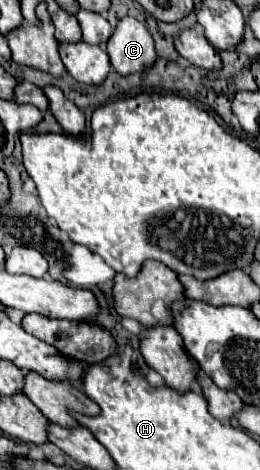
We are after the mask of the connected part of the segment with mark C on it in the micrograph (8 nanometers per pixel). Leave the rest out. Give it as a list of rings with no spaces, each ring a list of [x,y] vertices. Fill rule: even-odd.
[[[130,17],[120,19],[114,29],[108,41],[108,55],[112,67],[124,77],[150,69],[158,59],[152,35],[142,23]]]

